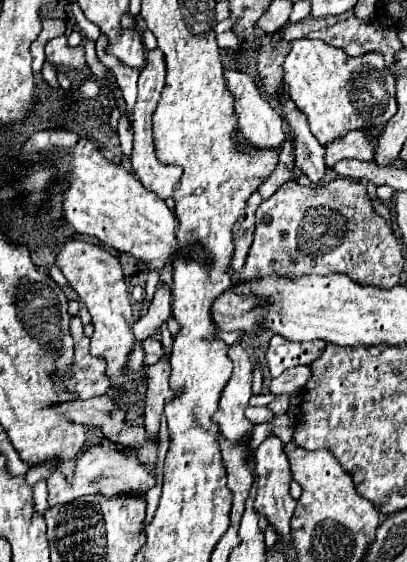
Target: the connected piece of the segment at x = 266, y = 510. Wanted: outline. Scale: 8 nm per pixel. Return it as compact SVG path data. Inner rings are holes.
M268 437L258 449L256 449L256 475L258 475L258 495L254 501L254 509L256 513L264 515L268 519L268 525L274 527L274 531L278 533L278 541L284 545L292 545L292 537L290 537L290 519L294 515L296 509L296 499L290 497L288 485L292 481L292 473L290 473L290 465L284 453L284 445L278 437Z

